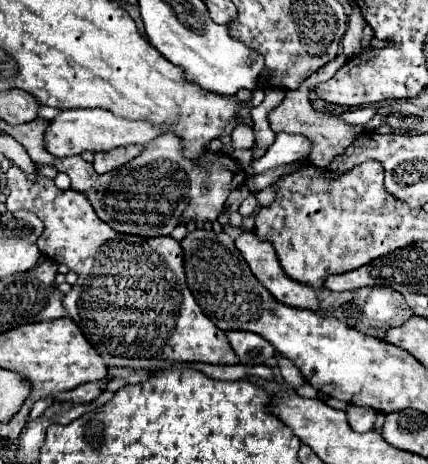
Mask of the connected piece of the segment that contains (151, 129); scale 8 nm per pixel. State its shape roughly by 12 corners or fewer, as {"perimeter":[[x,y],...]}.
{"perimeter":[[62,110],[46,130],[54,156],[148,144],[168,128],[112,112]]}

